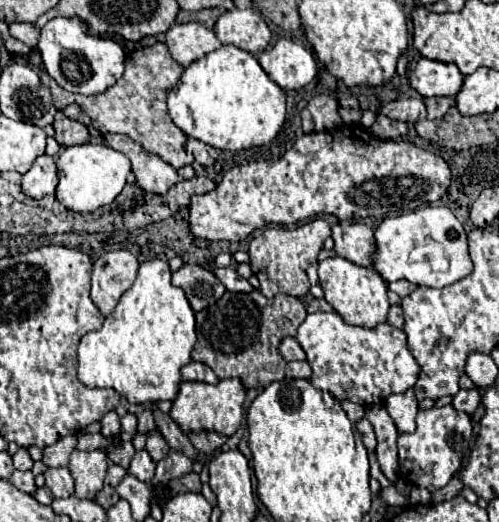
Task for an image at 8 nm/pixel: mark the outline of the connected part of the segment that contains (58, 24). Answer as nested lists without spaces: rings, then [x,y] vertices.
[[[53,18],[49,20],[39,34],[39,52],[43,56],[43,64],[49,76],[65,90],[93,96],[103,94],[113,86],[125,70],[125,52],[123,48],[105,38],[97,38],[87,34],[87,26],[81,18]]]

